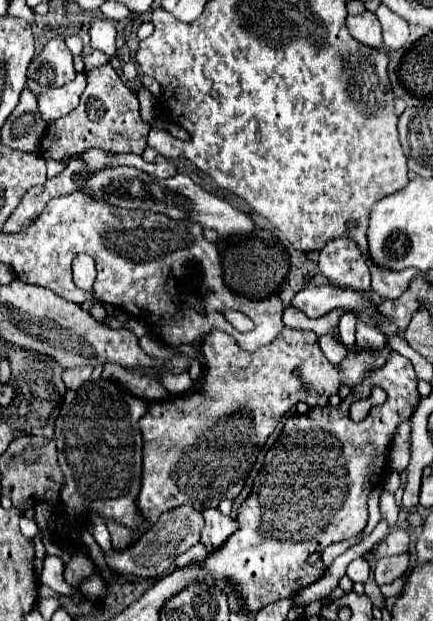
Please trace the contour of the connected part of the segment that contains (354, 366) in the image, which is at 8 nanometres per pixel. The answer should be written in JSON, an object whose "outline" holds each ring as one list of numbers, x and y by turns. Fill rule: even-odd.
{"outline":[[284,328,284,330,280,332,280,336,278,336,270,346,264,346,262,350,256,350,254,354,242,350,242,348,234,342,234,338,230,338,230,336,224,334,224,332,210,332,210,334,204,338,204,342,202,342,202,356,204,356,204,366,206,366,206,368,204,368,204,380,202,380,204,390,202,390,202,392,190,392,190,394,184,394,184,396,174,396,174,398,164,400,164,402,154,402,154,404,150,404,148,412,140,418,140,430,142,430,144,446,142,446,142,478,140,478,140,492,138,492,138,498,136,498,136,506,138,506,138,512,142,514,142,518,144,518,150,526,156,522,156,518,158,518,162,512,172,510,172,508,178,508,178,506,182,506,182,504,188,504,188,506,192,506,192,508,196,508,196,510,206,510,206,508,218,508,218,504,220,504,222,500,226,500,226,498,236,498,236,496,240,494,240,490,244,488,244,484,246,484,246,478,248,478,248,474,250,474,250,470,252,470,252,466,254,466,254,462,256,462,256,456,258,456,262,444,264,444,266,438,276,430,280,418,282,418,292,406,296,406,298,402,306,402,308,406,326,406,326,404,328,404,328,398,330,398,332,394,338,394,340,386,354,388,354,386,358,386,358,384,366,378,366,374,368,374,370,370,382,368,382,366,386,364,388,356,390,356,390,346,386,346,386,348,382,348,382,350,378,350,378,352,368,352,368,350,352,348,352,350,348,350,346,358,344,358,340,364,332,364,332,362,328,362,328,360,324,358,322,350,318,350,318,336,316,336,314,332,310,332,310,330,290,330,290,328]]}

